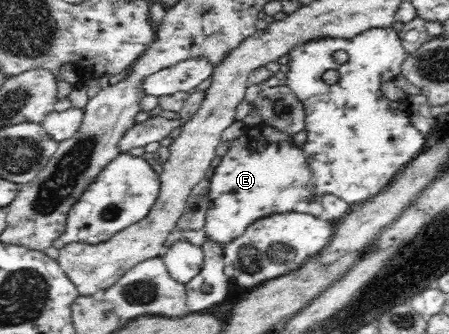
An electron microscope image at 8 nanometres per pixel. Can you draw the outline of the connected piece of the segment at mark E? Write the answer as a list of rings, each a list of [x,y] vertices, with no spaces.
[[[264,124],[244,126],[241,135],[229,141],[228,146],[210,179],[210,203],[203,226],[206,240],[218,244],[223,251],[258,218],[291,212],[298,202],[310,202],[310,190],[307,190],[310,170],[304,162],[303,151],[293,144],[291,136]]]

